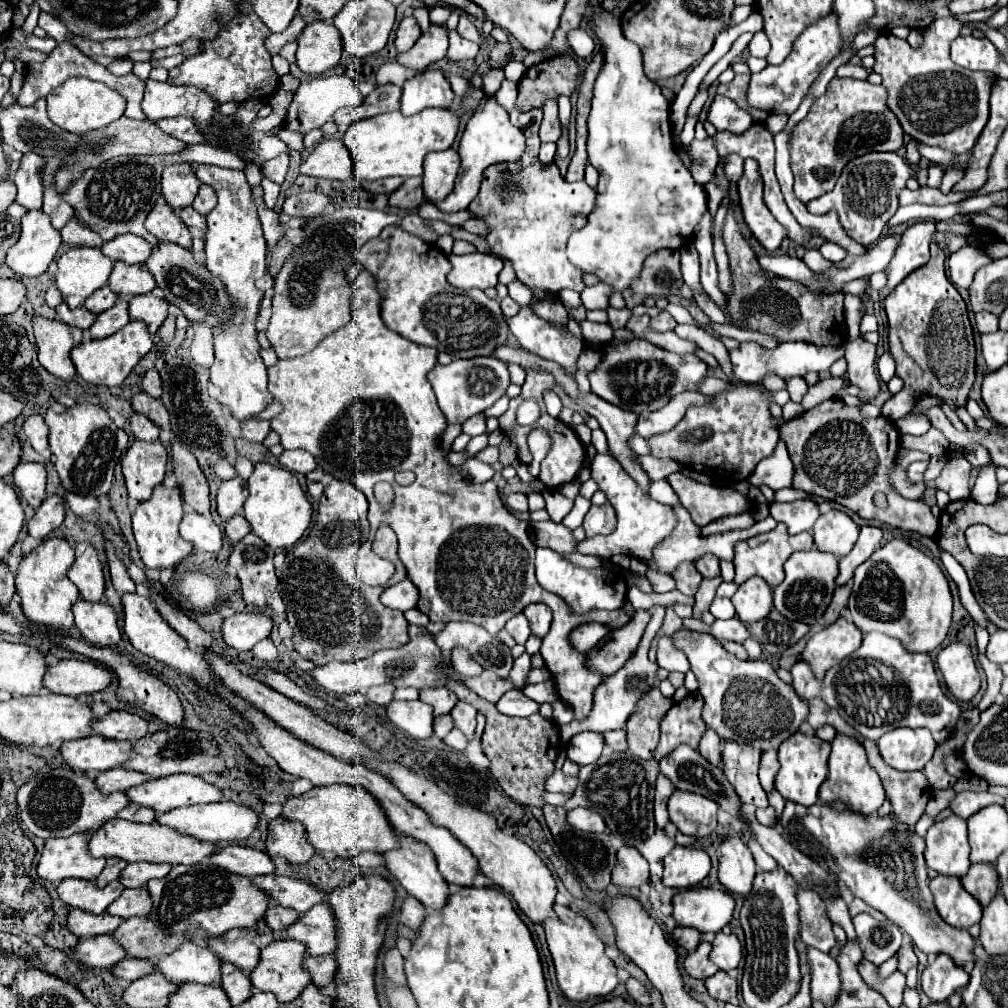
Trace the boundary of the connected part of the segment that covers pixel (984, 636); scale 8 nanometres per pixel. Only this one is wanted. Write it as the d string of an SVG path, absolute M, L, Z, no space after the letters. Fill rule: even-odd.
M974 622L974 628L976 633L977 649L980 653L985 654L990 635L986 629L980 627L975 622Z

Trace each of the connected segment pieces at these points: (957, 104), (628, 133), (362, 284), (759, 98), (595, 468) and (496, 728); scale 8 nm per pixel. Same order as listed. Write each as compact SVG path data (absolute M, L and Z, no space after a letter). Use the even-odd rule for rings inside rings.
M953 16L937 18L931 22L929 28L925 28L925 40L923 40L923 46L919 48L911 48L907 40L901 40L885 32L875 42L877 50L875 50L875 66L873 66L873 72L883 76L883 86L887 88L887 94L889 94L887 108L897 116L903 132L913 140L919 140L921 144L939 146L953 154L965 154L975 146L981 130L989 120L989 94L995 82L995 74L969 72L957 66L949 58L949 46L959 36L961 28L963 28L963 22L959 22Z
M595 6L591 24L593 38L599 42L605 62L593 90L587 152L589 162L599 170L601 178L597 186L597 204L587 216L585 228L571 234L567 256L581 270L599 276L601 282L613 286L617 292L623 292L631 286L631 280L639 276L645 256L661 248L677 250L691 240L697 220L701 220L701 212L707 210L707 194L703 186L693 180L691 172L683 166L679 154L675 152L669 122L669 102L663 98L659 86L645 76L639 46L623 36L619 18L611 16L603 6Z
M361 270L357 278L351 278L351 284L355 288L351 300L351 322L323 338L309 354L277 360L275 366L267 368L269 392L283 404L283 412L271 420L271 428L281 434L283 448L307 450L327 474L337 480L343 476L365 492L369 500L370 532L357 554L357 572L365 584L383 586L395 573L393 562L379 557L371 550L372 527L387 524L399 538L399 558L409 570L409 580L419 588L419 610L425 612L431 622L463 620L483 626L491 634L497 634L505 622L523 612L527 604L545 602L553 610L553 622L549 634L542 639L539 652L557 682L559 698L569 704L569 688L597 688L597 684L603 680L601 674L585 668L585 654L579 654L571 648L569 632L585 622L599 622L609 626L609 630L619 630L631 620L631 616L625 610L573 616L565 600L545 592L537 584L533 568L537 546L531 538L529 524L507 510L493 480L483 484L467 482L459 468L447 462L449 450L441 444L441 434L447 428L447 420L439 410L433 388L427 380L429 370L437 364L437 350L419 346L383 324L379 306L381 298L375 290L375 278L371 274ZM401 470L415 472L417 478L411 486L399 486L395 482L395 474ZM381 480L387 480L395 490L395 506L391 510L383 510L375 502L373 486Z
M829 14L821 18L817 24L805 28L805 32L797 38L793 52L779 66L767 66L759 74L751 74L751 82L747 88L747 102L751 108L765 110L769 114L787 114L791 116L803 98L807 96L811 84L819 76L819 72L829 64L829 60L841 50L841 36L837 32L837 16Z
M597 454L595 460L591 462L591 478L599 484L599 490L605 492L607 500L617 512L617 528L615 532L607 536L593 536L583 542L579 542L579 552L583 554L593 554L593 556L605 556L611 558L615 554L631 554L633 558L639 560L653 560L653 548L665 540L673 528L677 526L677 516L673 508L655 502L649 494L645 494L633 478L623 470L623 466L609 454Z
M447 684L447 686L459 698L475 700L477 710L481 714L485 714L487 726L485 726L485 732L481 738L481 746L483 746L485 756L491 760L491 772L502 790L505 790L505 794L523 806L543 808L545 806L545 800L543 800L545 786L543 784L555 770L555 758L561 748L557 724L553 720L543 718L541 714L533 714L529 718L509 718L509 716L501 714L495 708L495 704L479 698L475 692L467 690L465 686L461 686L461 684Z

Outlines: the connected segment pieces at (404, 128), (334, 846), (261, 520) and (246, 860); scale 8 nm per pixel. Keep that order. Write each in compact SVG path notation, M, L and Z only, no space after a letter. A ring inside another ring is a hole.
M427 108L411 118L403 116L399 110L381 114L367 120L357 120L349 126L343 136L343 144L351 152L355 176L359 180L381 180L389 176L421 176L421 164L425 154L433 150L451 148L459 128L459 118L453 110Z
M337 784L313 788L297 798L289 798L281 816L301 822L307 830L309 842L321 854L355 858L361 852L387 852L399 848L399 832L391 826L375 796L361 786Z
M255 464L253 476L247 480L249 498L245 500L245 518L251 524L251 530L263 538L271 548L289 548L293 546L309 528L313 506L301 490L297 478L279 466L271 464Z
M247 846L221 848L219 852L215 852L211 856L211 862L215 866L229 870L229 872L243 874L243 876L249 876L249 878L275 872L275 864L265 852L259 852L259 850L247 848Z

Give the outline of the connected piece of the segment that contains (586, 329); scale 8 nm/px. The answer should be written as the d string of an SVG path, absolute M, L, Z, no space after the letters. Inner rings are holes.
M583 320L579 324L583 330L583 338L589 344L605 346L607 342L613 340L613 328L609 324L597 324L597 322L589 322L589 320Z

